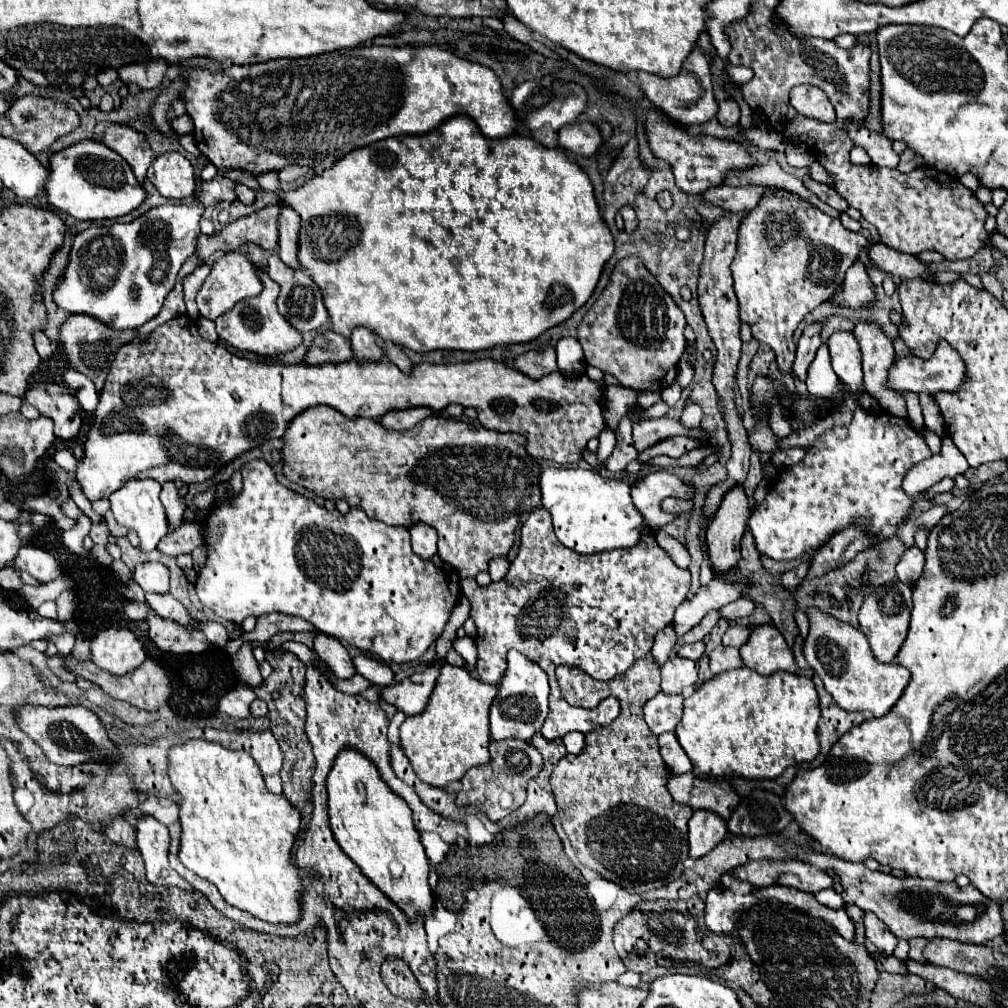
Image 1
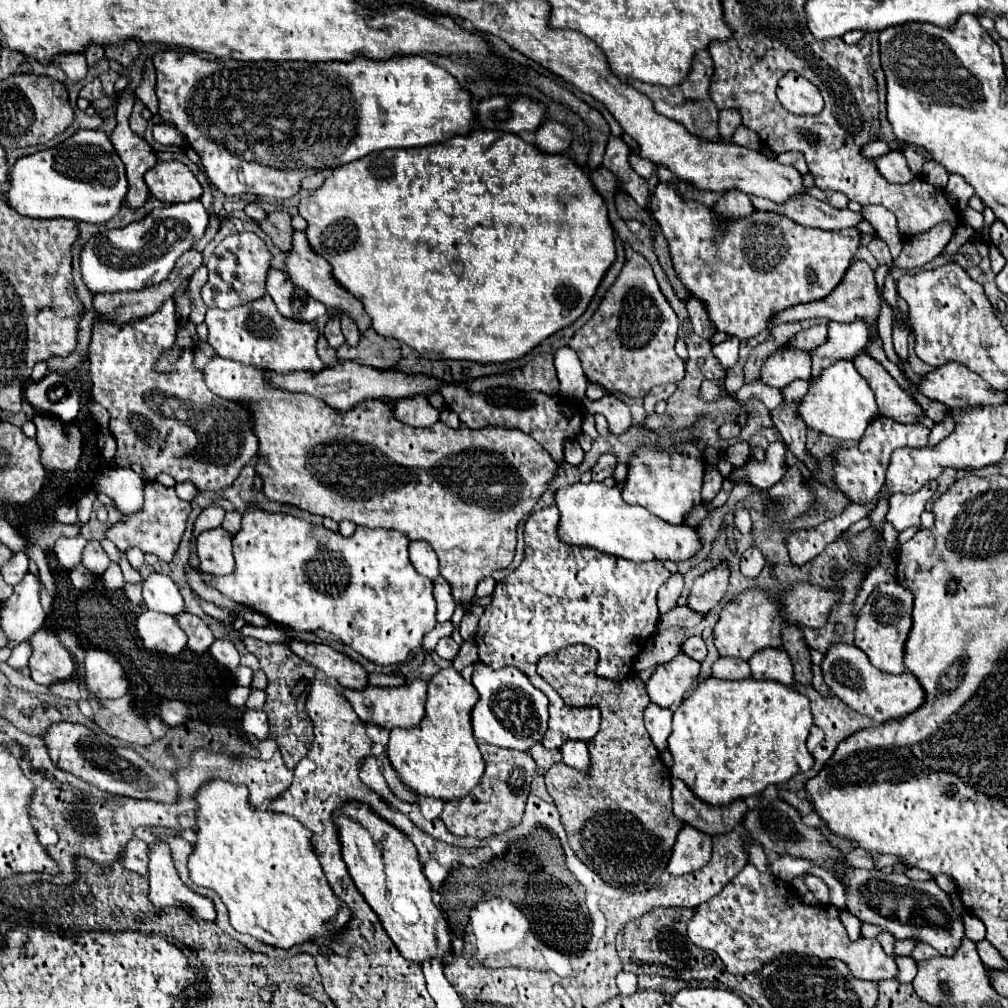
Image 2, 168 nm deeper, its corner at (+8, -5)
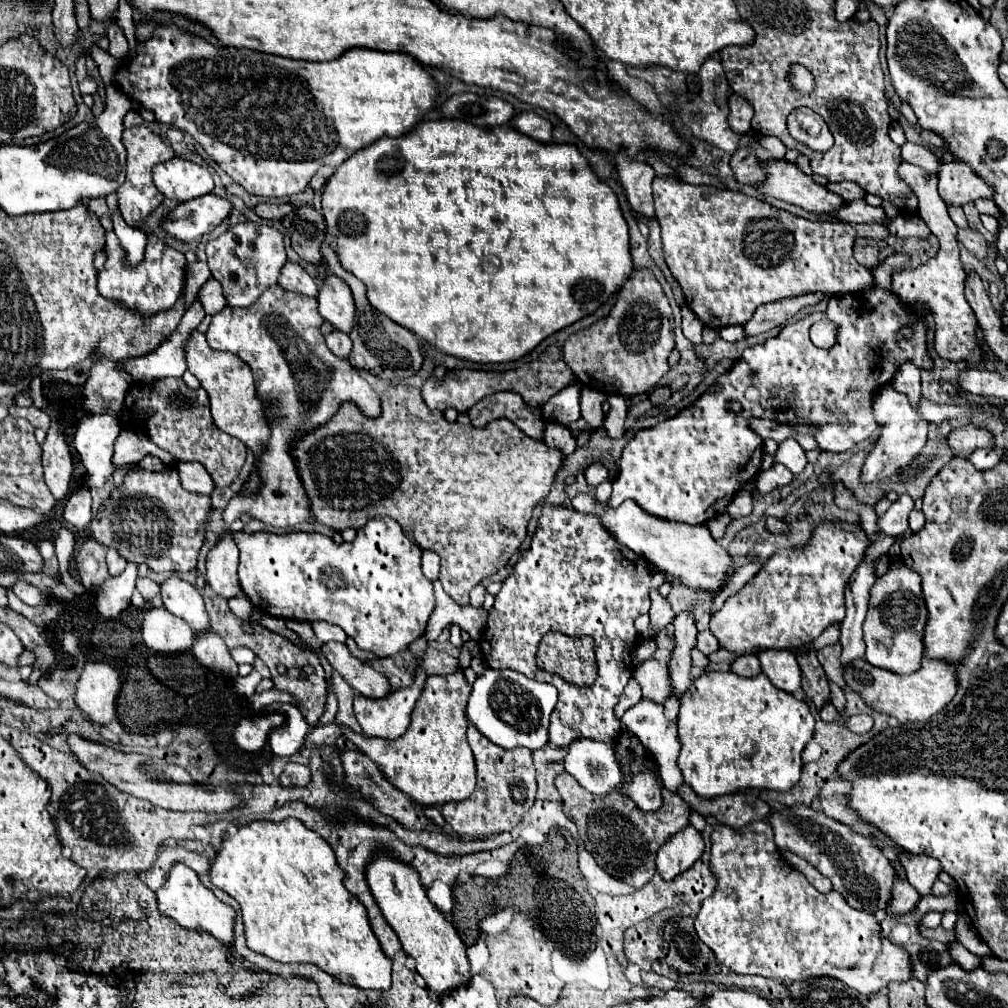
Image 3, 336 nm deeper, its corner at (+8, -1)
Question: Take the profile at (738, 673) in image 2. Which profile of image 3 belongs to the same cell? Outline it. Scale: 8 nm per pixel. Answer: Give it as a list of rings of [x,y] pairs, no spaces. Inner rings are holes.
[[[742,655],[732,663],[732,671],[742,677],[756,677],[762,673],[762,667],[756,655]]]

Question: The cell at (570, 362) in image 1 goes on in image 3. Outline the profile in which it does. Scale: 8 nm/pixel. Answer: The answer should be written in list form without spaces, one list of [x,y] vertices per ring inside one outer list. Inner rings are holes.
[[[580,383],[562,389],[558,395],[554,395],[546,405],[542,405],[542,417],[550,423],[570,425],[580,419]]]

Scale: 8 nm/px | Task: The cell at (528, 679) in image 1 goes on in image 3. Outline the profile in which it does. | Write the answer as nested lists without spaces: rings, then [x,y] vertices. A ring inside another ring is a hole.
[[[486,669],[474,681],[466,713],[470,723],[476,725],[476,729],[492,743],[504,749],[526,747],[530,751],[536,751],[548,745],[550,713],[556,705],[556,699],[558,691],[550,683],[534,681],[512,669]]]

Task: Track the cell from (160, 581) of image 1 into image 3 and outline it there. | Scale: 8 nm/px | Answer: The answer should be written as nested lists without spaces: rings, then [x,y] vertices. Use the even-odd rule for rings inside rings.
[[[170,577],[160,587],[164,607],[176,617],[182,617],[190,625],[194,635],[210,631],[210,619],[204,607],[204,599],[196,587],[192,587],[188,581],[180,577]]]

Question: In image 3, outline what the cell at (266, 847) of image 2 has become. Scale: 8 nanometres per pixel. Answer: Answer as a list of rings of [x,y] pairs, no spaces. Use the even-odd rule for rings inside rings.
[[[290,817],[282,823],[254,821],[236,829],[212,861],[210,881],[234,897],[242,909],[246,943],[252,951],[262,953],[278,963],[312,963],[346,985],[358,989],[390,989],[392,959],[384,955],[376,939],[366,907],[344,887],[344,871],[336,863],[334,851],[314,831]]]

